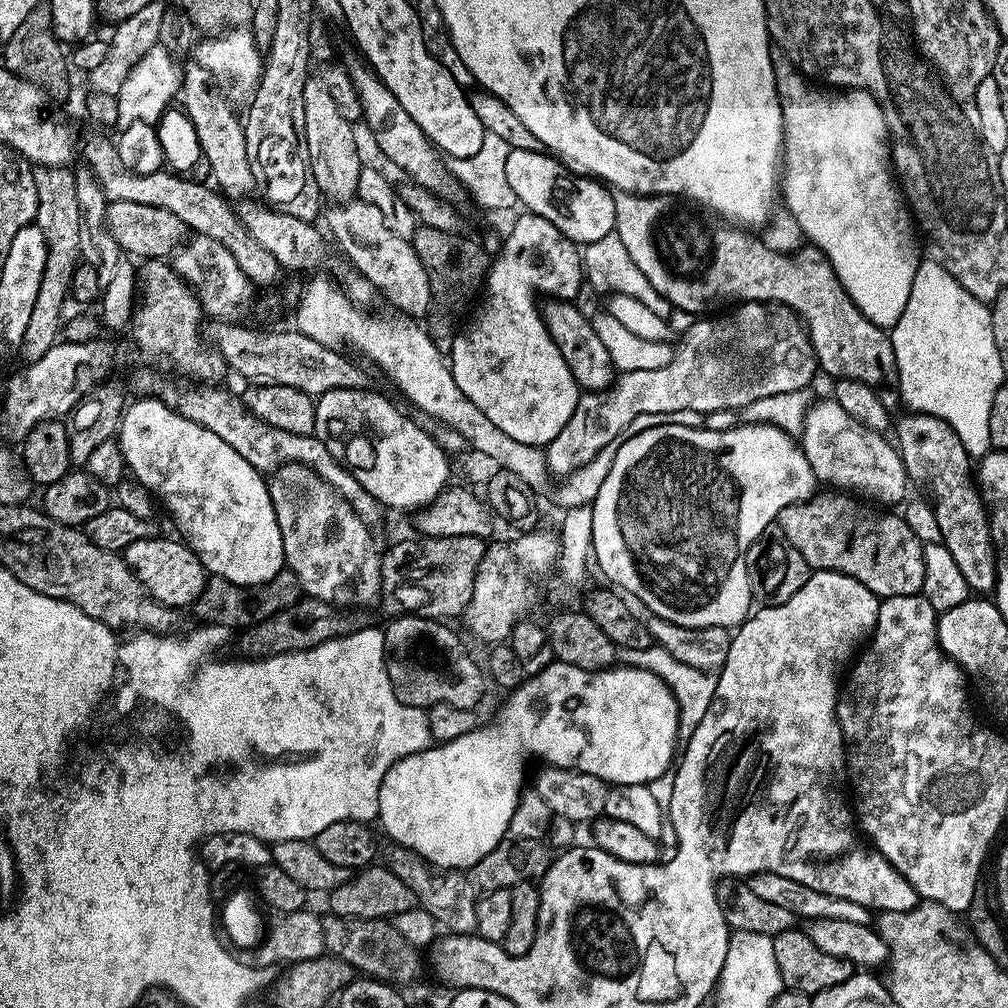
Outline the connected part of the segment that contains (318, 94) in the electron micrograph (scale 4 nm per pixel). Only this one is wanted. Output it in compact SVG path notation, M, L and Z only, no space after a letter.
M309 78L302 90L302 106L306 110L306 142L310 154L310 166L321 193L332 202L347 202L356 196L362 161L360 148L356 145L356 128L334 106L319 78Z

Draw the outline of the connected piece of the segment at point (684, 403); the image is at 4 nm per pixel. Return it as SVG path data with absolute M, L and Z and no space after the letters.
M744 302L733 307L725 316L712 316L709 320L697 318L688 330L679 337L670 362L662 370L630 370L621 372L603 392L585 391L570 414L570 422L558 430L558 434L546 446L549 473L563 478L586 466L612 439L619 437L629 424L639 416L647 418L672 418L675 412L689 411L709 414L728 412L750 406L758 398L770 398L770 394L800 394L800 391L818 376L816 352L807 331L795 312L783 304L767 302Z

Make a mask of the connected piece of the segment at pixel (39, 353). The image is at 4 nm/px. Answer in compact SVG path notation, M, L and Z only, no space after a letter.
M67 167L35 169L38 186L38 210L35 223L44 230L48 240L48 257L46 270L42 274L42 286L38 290L38 299L34 301L34 310L30 313L30 322L26 326L26 334L22 338L19 359L33 364L38 362L58 343L62 336L62 317L64 299L69 299L72 275L81 263L82 225L79 214L75 178Z

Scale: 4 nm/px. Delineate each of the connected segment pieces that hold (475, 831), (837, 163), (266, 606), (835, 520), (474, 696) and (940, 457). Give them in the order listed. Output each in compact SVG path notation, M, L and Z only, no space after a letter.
M553 662L546 666L538 674L527 677L524 683L507 693L508 701L500 708L500 713L496 716L493 724L478 726L470 734L462 734L462 738L454 738L445 744L436 742L431 748L422 750L418 754L410 754L402 757L390 770L386 770L386 778L382 778L382 786L378 794L378 824L384 827L384 832L393 841L393 845L408 848L411 852L417 852L423 860L427 860L429 865L440 870L467 870L474 867L494 846L498 846L500 841L508 836L510 818L514 818L514 810L518 806L520 797L525 791L524 785L524 759L527 756L537 756L544 760L545 765L554 768L575 768L577 772L589 772L609 786L619 786L621 784L651 784L654 778L665 775L673 767L674 757L678 752L676 740L680 736L680 707L674 698L674 694L650 670L641 668L629 668L627 666L613 666L605 668L599 672L587 672L585 668L570 666Z
M776 50L772 54L772 69L774 70L774 82L776 83L776 93L780 99L780 109L782 110L782 122L784 123L784 147L782 149L782 204L787 212L794 214L798 218L798 226L802 226L805 237L815 247L823 252L824 257L834 266L846 294L858 306L858 310L870 322L874 322L878 327L891 330L902 318L902 310L906 310L906 302L910 298L910 290L914 286L914 274L918 270L922 259L922 252L916 249L918 244L918 232L914 227L914 217L902 195L902 189L894 175L892 157L890 155L890 137L888 127L884 122L884 115L880 109L879 102L863 88L851 90L825 90L820 86L813 86L809 77L796 69L784 55Z
M282 571L274 579L258 586L238 586L234 582L226 582L226 578L208 576L204 581L202 594L190 605L193 612L204 626L222 626L229 630L244 628L251 630L257 624L266 622L274 614L294 606L302 598L298 578L290 571Z
M840 490L824 491L810 497L809 500L797 500L786 506L778 517L780 528L794 546L794 550L798 550L802 558L806 558L809 569L846 574L862 582L866 590L881 598L917 595L924 586L924 544L907 524L905 517L900 514L895 516L892 513L895 511L881 510L871 503L861 502L855 495L845 494Z
M401 614L395 618L387 621L388 625L383 625L382 631L384 634L384 661L386 662L386 670L390 674L390 682L394 686L394 694L398 694L398 698L404 704L409 704L415 708L429 709L439 704L445 704L446 706L458 706L459 708L471 708L477 707L476 703L484 696L484 684L486 685L486 672L483 667L480 668L476 665L476 660L470 653L464 649L464 644L447 628L447 623L441 622L436 618L429 618L424 614Z
M904 414L900 420L900 444L898 451L904 460L904 468L913 481L921 480L928 487L930 504L935 509L938 527L941 531L942 542L950 555L954 557L954 563L958 570L962 570L962 578L966 578L969 589L976 594L988 594L996 587L996 545L992 543L992 526L990 512L986 507L979 491L977 481L968 473L970 457L963 448L958 434L937 416L925 416L923 414Z

